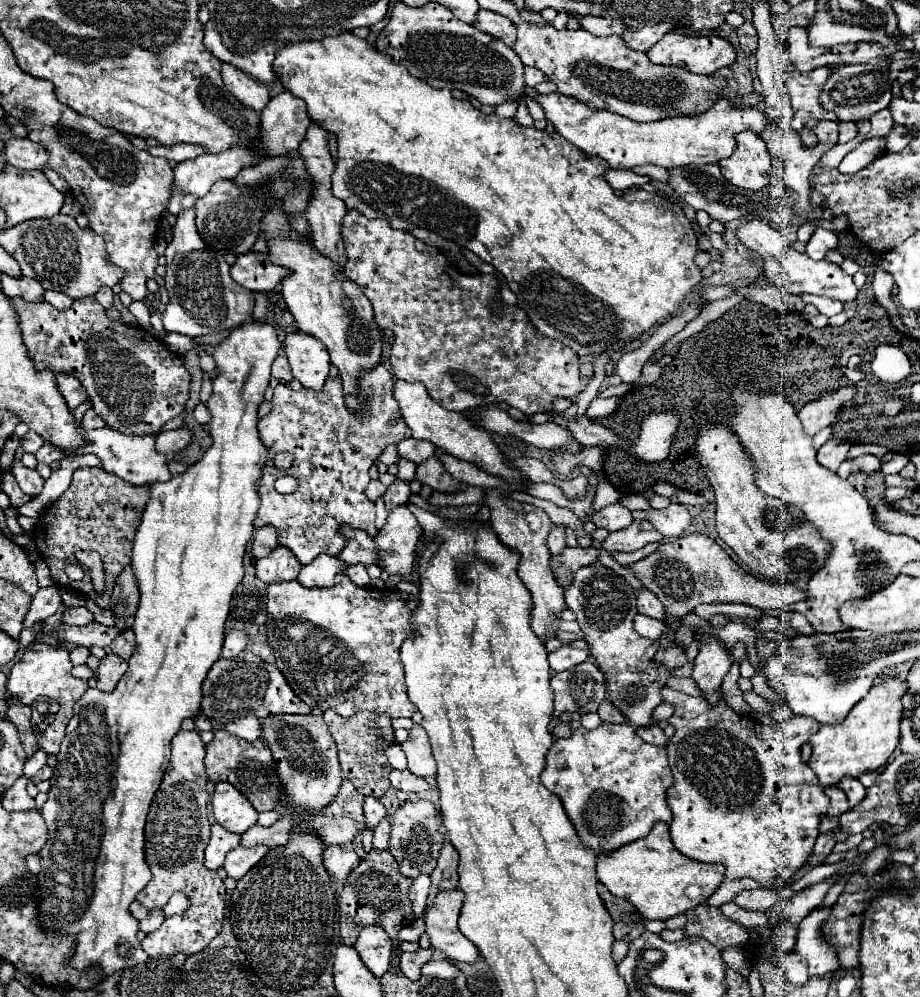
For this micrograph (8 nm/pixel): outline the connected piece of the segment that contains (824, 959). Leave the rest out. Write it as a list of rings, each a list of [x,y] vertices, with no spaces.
[[[829,910],[811,912],[797,928],[795,952],[805,958],[809,966],[809,976],[825,976],[839,968],[837,954],[831,946],[821,942],[821,924],[829,918]]]

